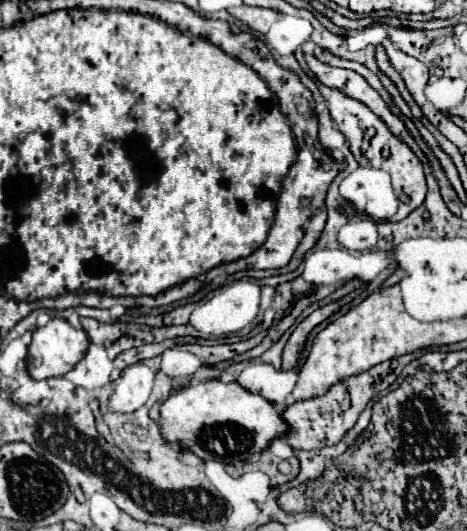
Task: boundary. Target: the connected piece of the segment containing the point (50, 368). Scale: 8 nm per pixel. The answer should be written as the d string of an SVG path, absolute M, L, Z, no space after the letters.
M53 317L45 327L37 327L33 331L33 341L29 345L29 357L27 357L29 375L33 379L61 377L77 365L77 361L85 355L87 347L89 347L89 337L85 335L83 329L75 329L65 319Z

